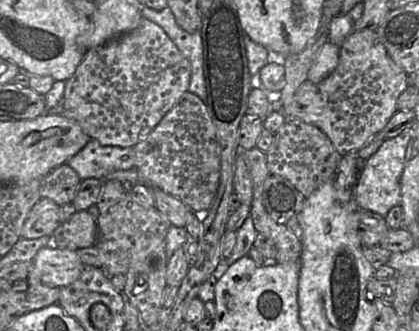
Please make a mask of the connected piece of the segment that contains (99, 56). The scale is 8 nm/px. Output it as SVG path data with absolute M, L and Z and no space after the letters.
M143 18L137 28L116 37L107 43L89 49L74 74L66 80L63 96L63 115L76 120L83 131L91 138L96 139L100 144L107 146L134 147L143 140L160 122L164 115L179 101L181 96L189 91L191 78L191 66L189 61L183 56L178 47L171 41L165 31L156 23Z

